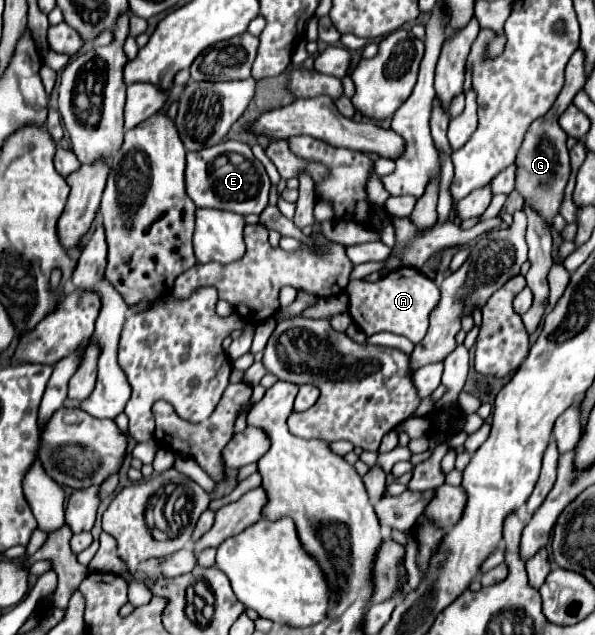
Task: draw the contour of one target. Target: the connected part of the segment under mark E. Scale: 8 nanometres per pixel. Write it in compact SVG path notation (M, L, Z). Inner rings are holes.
M223 141L215 147L197 153L187 153L185 185L187 195L193 199L197 207L213 207L241 215L259 215L267 205L271 181L265 173L265 167L253 157L251 147L247 143Z

